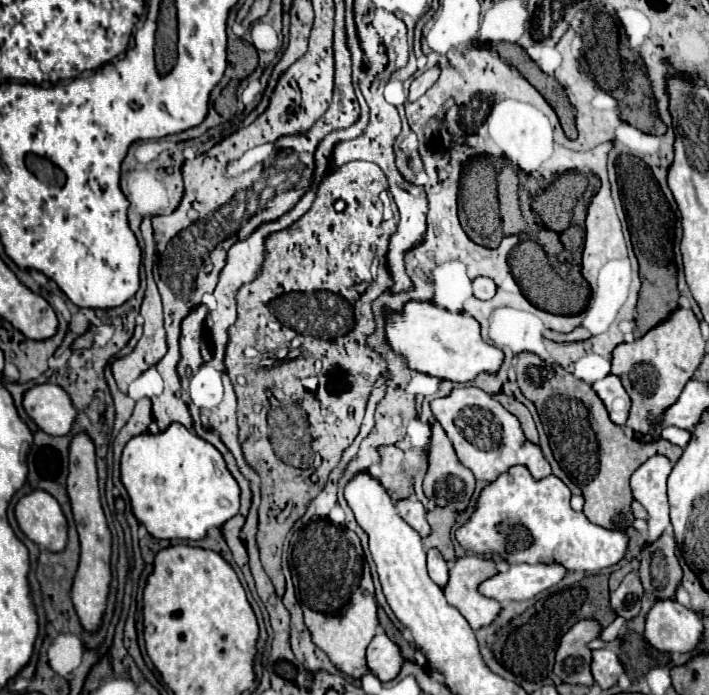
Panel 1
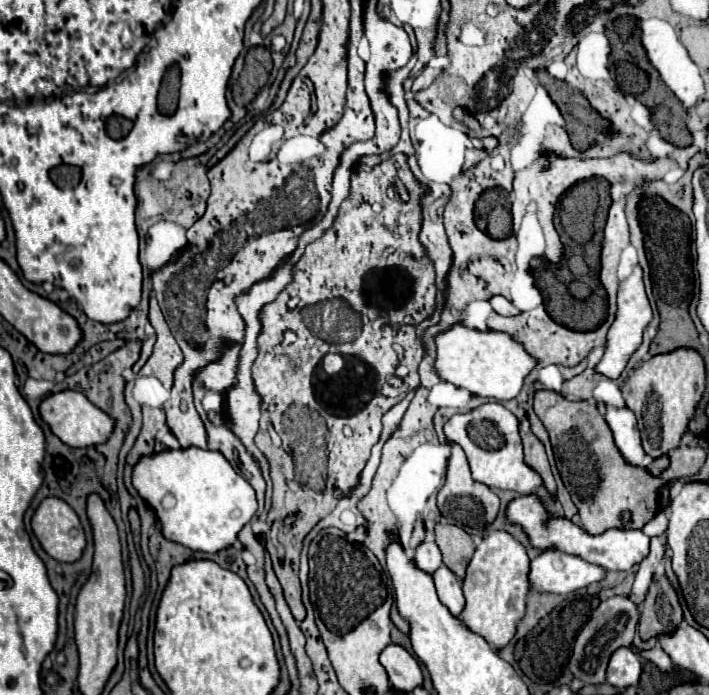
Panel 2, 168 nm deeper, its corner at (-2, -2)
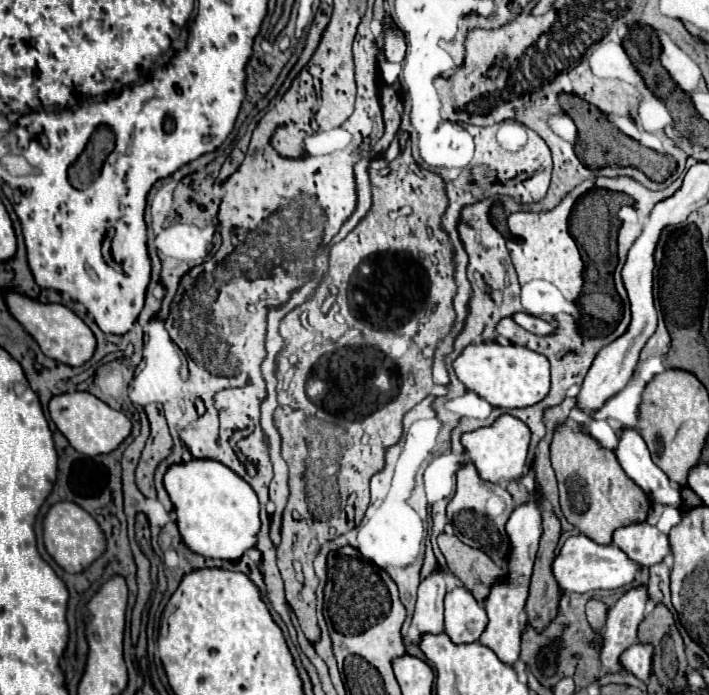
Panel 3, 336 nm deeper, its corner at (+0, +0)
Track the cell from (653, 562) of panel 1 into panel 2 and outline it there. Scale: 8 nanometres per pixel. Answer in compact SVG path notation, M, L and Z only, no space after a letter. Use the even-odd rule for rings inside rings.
M654 575L640 615L640 637L650 639L660 633L674 631L682 621L678 593L666 575Z

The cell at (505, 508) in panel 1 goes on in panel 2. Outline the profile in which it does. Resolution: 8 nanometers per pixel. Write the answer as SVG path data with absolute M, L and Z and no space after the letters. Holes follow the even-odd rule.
M522 495L512 499L506 505L506 519L514 525L520 525L524 533L530 539L530 545L546 551L546 549L558 549L568 555L578 555L588 563L600 565L606 571L628 571L634 565L638 565L648 555L650 537L646 537L642 531L634 529L608 529L602 535L592 535L580 525L572 523L566 517L556 517L548 509L544 509L544 503L538 495Z

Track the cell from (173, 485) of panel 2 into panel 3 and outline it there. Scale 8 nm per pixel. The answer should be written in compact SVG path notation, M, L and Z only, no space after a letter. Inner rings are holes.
M192 459L190 463L172 465L164 475L164 487L174 503L174 511L178 515L178 529L184 543L198 555L210 559L240 559L248 549L256 545L256 537L260 531L260 503L254 489L238 477L232 469L218 461L210 459Z

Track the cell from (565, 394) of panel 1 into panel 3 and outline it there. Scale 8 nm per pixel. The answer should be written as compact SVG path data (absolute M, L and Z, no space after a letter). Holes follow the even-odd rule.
M560 427L554 435L550 457L558 479L562 513L582 535L600 545L610 545L612 533L618 527L646 521L650 509L646 495L634 485L634 481L630 481L630 477L626 477L614 453L606 451L590 435L582 433L578 427Z

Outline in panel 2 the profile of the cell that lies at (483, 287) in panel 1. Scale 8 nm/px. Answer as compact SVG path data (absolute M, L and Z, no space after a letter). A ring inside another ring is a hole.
M492 295L488 301L490 301L492 309L494 309L496 313L500 313L500 315L518 315L518 313L520 313L520 311L518 311L506 297L502 297L502 295Z

